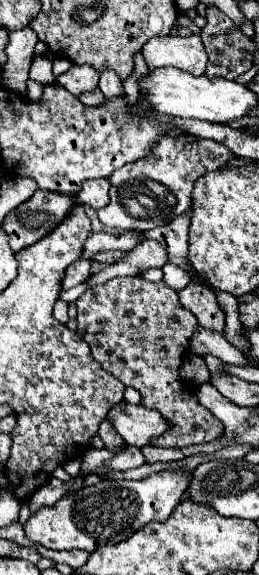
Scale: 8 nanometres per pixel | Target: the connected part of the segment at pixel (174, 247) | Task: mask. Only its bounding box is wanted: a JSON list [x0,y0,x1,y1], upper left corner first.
[144,211,208,285]

